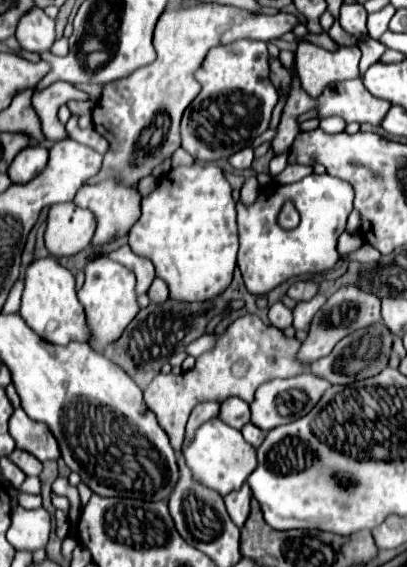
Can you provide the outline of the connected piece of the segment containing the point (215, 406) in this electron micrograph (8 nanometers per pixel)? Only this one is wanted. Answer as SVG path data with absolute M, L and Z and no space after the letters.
M205 401L205 403L199 403L191 417L189 417L189 423L187 423L187 431L185 431L185 441L183 441L183 447L187 447L187 443L195 437L195 431L199 425L203 425L207 419L213 419L219 415L219 403L213 403L213 401Z

